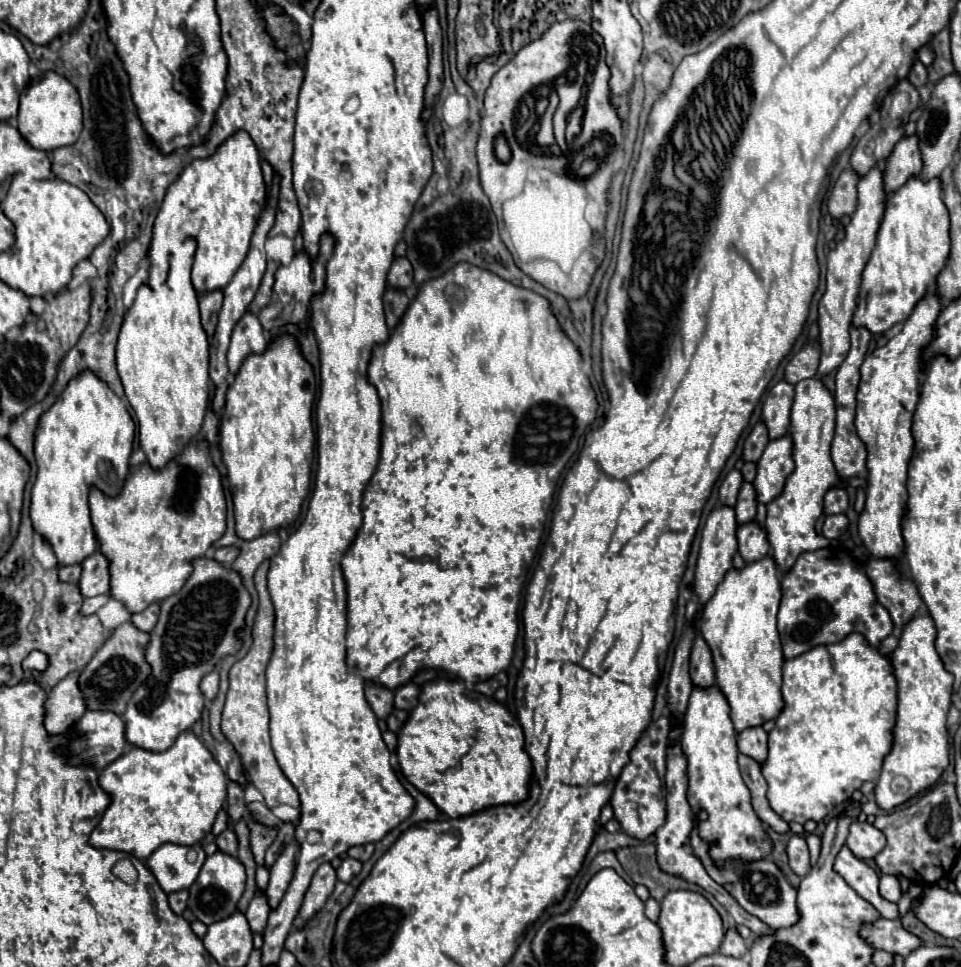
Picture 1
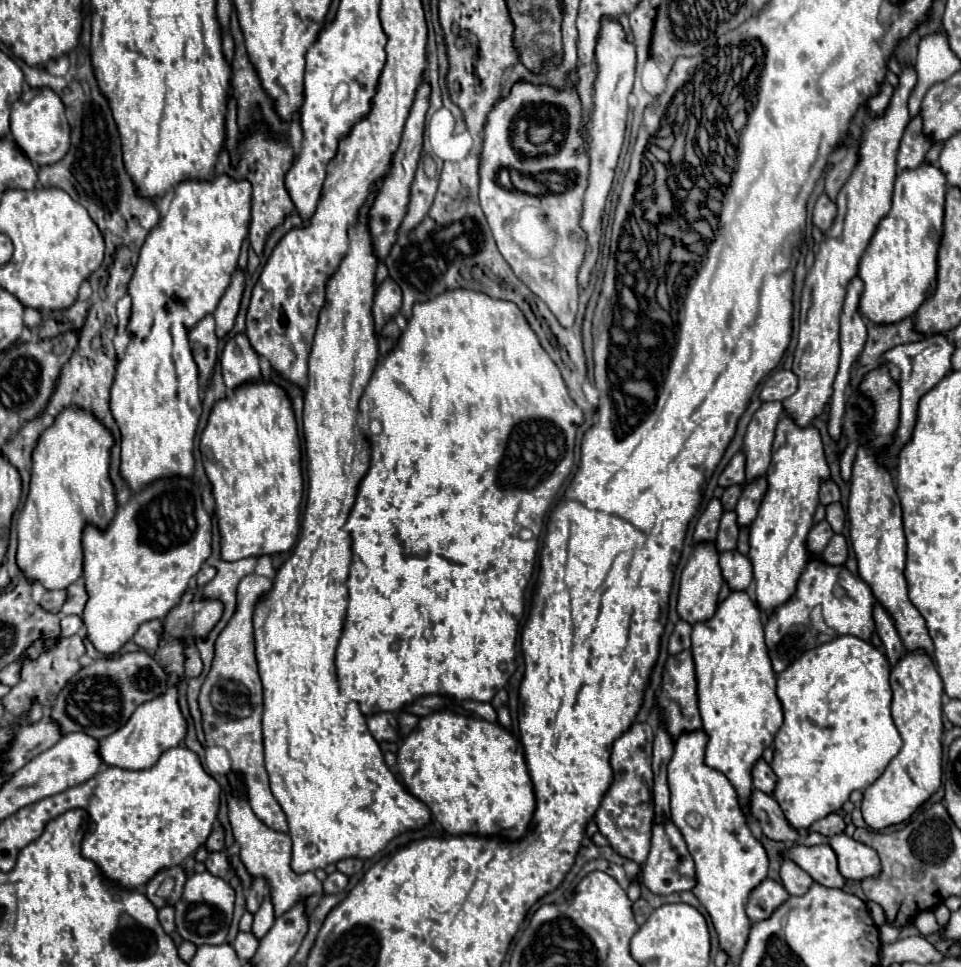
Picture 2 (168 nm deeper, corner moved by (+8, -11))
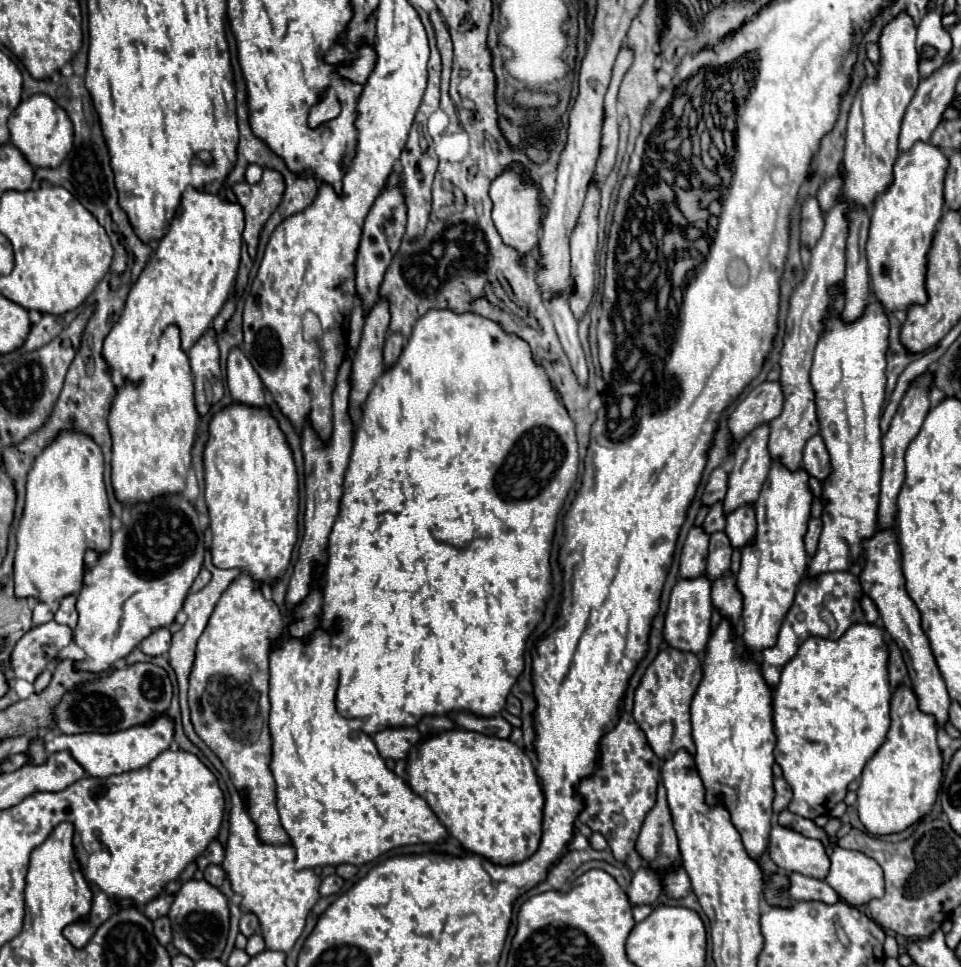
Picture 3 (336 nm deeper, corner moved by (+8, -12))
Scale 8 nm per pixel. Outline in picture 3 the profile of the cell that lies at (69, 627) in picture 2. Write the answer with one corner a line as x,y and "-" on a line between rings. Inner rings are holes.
55,620
31,628
15,646
11,654
11,668
15,678
33,682
51,664
65,646
73,640
69,626
57,624

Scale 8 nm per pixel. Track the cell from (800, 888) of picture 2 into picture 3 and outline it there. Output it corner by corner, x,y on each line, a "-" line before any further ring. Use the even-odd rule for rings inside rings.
797,872
789,874
789,896
793,896
793,900
821,900
827,904
839,900
837,892
827,882

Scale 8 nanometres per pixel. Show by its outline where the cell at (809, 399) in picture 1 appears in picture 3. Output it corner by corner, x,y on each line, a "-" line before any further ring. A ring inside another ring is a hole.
773,460
769,476
763,490
755,502
757,532
751,544
743,546
741,568
737,574
737,586
743,594
743,622
745,632
741,636
747,650
763,650
777,642
777,632
781,620
793,604
793,596
801,578
807,572
807,552
803,546
805,528
811,516
813,494
809,488
809,474
799,470
789,470
781,460

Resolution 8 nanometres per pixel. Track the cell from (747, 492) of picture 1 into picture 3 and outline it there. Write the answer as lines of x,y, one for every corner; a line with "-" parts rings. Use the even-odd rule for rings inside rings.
725,532
711,534
709,560
707,560
707,572
705,572
709,580
715,580
715,578
723,576
729,570
731,552
733,552
733,546
731,546
731,542
729,542

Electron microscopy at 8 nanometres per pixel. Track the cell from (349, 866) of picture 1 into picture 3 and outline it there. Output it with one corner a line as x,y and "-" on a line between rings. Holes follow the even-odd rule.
331,874
321,882
319,892
321,892
321,896
331,896
331,894
337,894
341,890
341,886
343,886
343,878
337,874

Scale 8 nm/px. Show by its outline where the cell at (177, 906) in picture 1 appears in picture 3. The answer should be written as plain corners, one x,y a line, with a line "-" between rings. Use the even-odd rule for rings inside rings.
161,916
161,918
157,918
155,922
153,922
153,926
155,926
155,936
157,936
157,940
165,946
165,944
169,944
171,942
171,922
169,922
169,918
167,916

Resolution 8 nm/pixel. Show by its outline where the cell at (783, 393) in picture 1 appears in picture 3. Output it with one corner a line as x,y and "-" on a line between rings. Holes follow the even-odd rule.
761,424
753,432
749,432
743,442
739,442
733,454
733,470
729,474
729,490
723,500
725,512
733,512
735,508
755,502
761,486
767,478
771,456
767,450
769,442
769,426

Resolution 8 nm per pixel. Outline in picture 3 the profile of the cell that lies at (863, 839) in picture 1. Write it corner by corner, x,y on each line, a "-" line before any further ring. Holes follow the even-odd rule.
835,846
831,854
831,870
825,882
851,906
861,906
871,898
883,896
881,866
857,850

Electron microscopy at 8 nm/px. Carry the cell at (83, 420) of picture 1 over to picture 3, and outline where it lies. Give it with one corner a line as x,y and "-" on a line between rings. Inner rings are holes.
59,432
37,456
27,478
27,500
21,524
17,528
15,552
15,594
19,598
35,596
41,602
61,600
67,594
77,594
83,586
83,556
93,548
105,552
111,546
111,510
103,482
103,454
99,444
83,432

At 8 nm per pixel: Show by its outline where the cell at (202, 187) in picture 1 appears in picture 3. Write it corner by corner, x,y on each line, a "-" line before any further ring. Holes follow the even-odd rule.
187,188
183,192
181,206
175,218
171,220
167,234
159,240
155,254
139,274
137,282
131,286
125,310
117,320
117,324
111,328
109,336
105,338
103,356
111,370
119,370
125,380
133,380
133,382
143,380
143,376
147,376
149,366
153,362
153,348
157,346
159,336
169,324
179,326
183,350
189,350
199,340
199,336
211,326
213,318
221,312
235,284
239,258
241,258
243,228
245,228
245,214
239,202
231,202
223,194
199,192
195,188

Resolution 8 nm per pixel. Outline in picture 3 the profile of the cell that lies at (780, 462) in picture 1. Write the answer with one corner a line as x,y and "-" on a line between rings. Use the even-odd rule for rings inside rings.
743,504
741,508
733,510
727,516
725,534
729,536
729,540
735,548
743,548
745,544
749,544
753,540
755,528
757,528
755,508
753,508
753,504

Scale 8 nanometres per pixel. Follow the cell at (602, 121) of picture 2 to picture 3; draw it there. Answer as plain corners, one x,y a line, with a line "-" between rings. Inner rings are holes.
591,180
589,188
587,188
587,198
579,216
579,222
573,230
571,236
571,292
569,292
569,304
571,310
575,314
575,318
581,318
593,298
593,290
595,290
595,252
597,252
597,228
599,228
599,204
601,204
601,192
595,180

